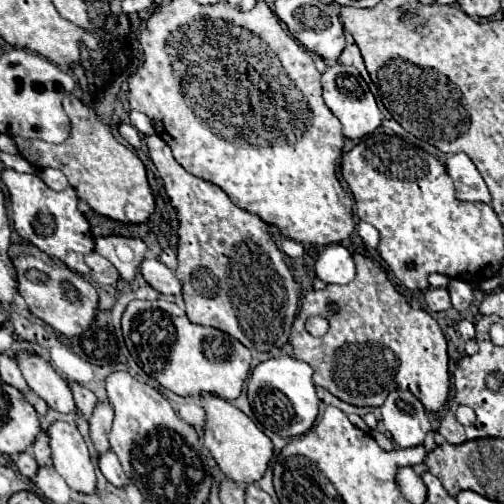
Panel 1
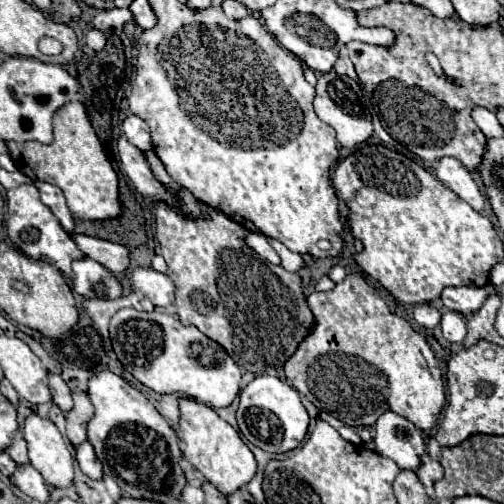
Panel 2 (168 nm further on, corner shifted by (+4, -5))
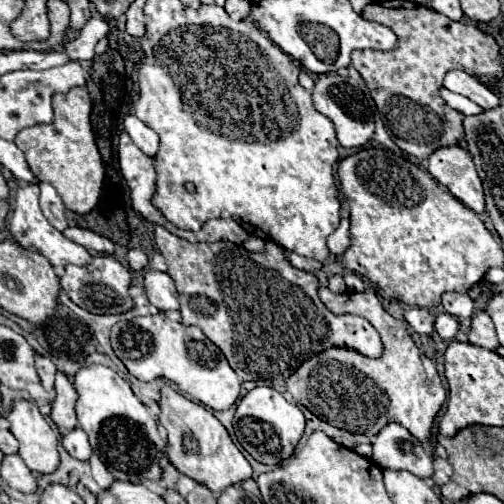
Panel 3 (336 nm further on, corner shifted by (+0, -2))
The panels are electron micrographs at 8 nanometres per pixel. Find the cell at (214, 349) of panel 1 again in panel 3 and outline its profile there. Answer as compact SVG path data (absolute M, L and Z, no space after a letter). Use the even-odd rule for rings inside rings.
M165 314L137 316L133 320L121 320L111 328L111 346L135 378L143 382L167 378L187 396L211 410L227 410L239 398L239 376L229 366L223 352L197 326L183 326L181 322L169 320Z

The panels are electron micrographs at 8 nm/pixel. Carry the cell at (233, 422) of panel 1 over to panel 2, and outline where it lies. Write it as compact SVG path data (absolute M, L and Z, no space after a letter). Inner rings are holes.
M179 399L179 429L183 433L183 457L203 473L203 477L217 487L223 495L229 495L243 485L247 485L255 471L257 471L257 461L249 447L239 439L239 433L223 421L209 405L197 403L195 399Z

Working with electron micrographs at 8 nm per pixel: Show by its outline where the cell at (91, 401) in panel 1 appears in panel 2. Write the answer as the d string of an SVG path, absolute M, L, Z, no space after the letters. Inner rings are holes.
M49 373L49 389L51 389L51 395L53 395L53 403L61 411L69 411L73 407L73 399L71 399L69 387L67 387L67 383L59 375Z

